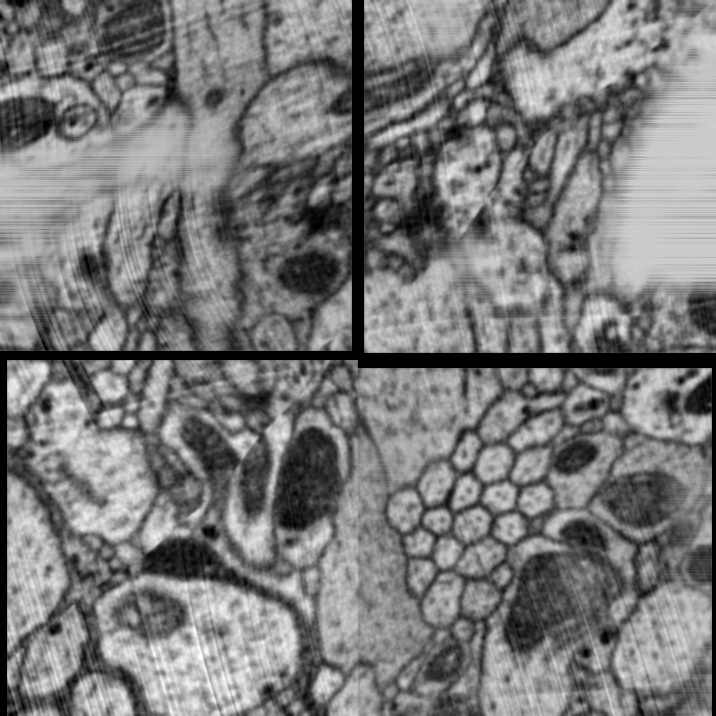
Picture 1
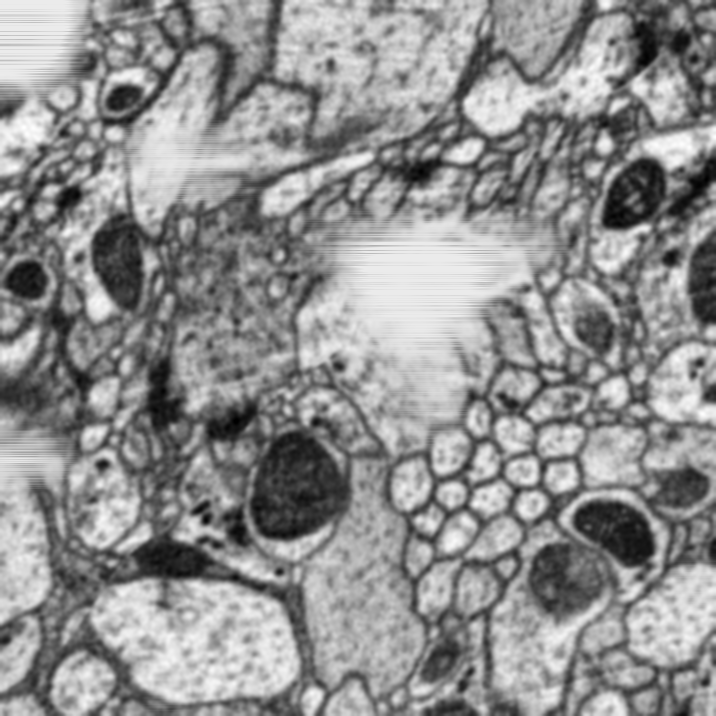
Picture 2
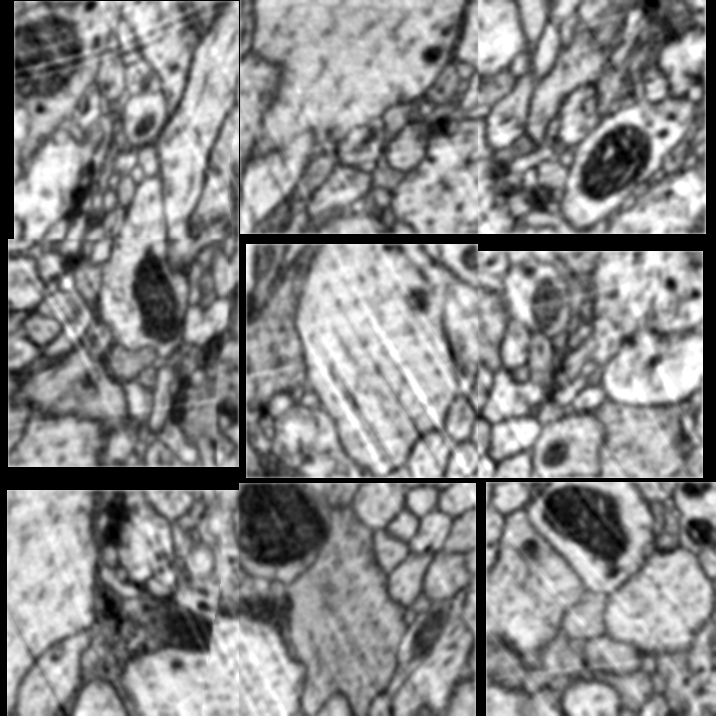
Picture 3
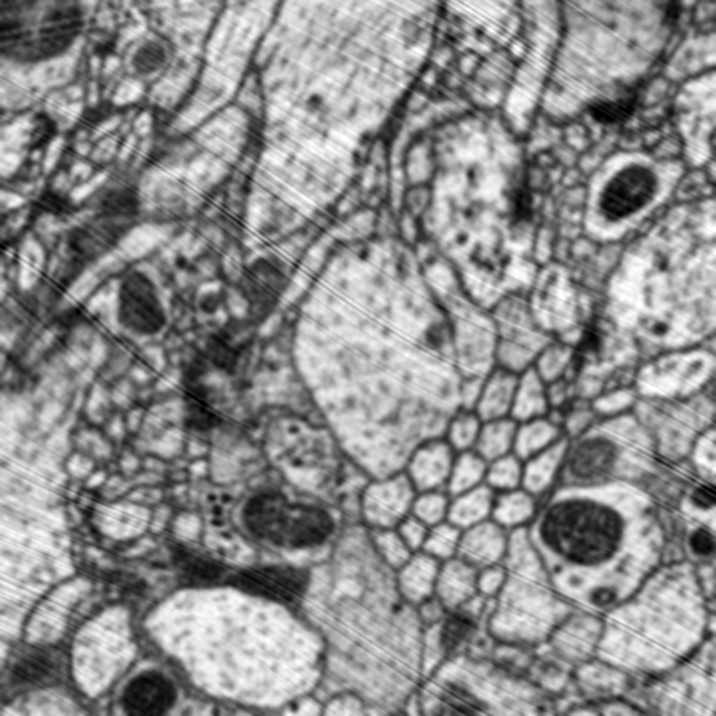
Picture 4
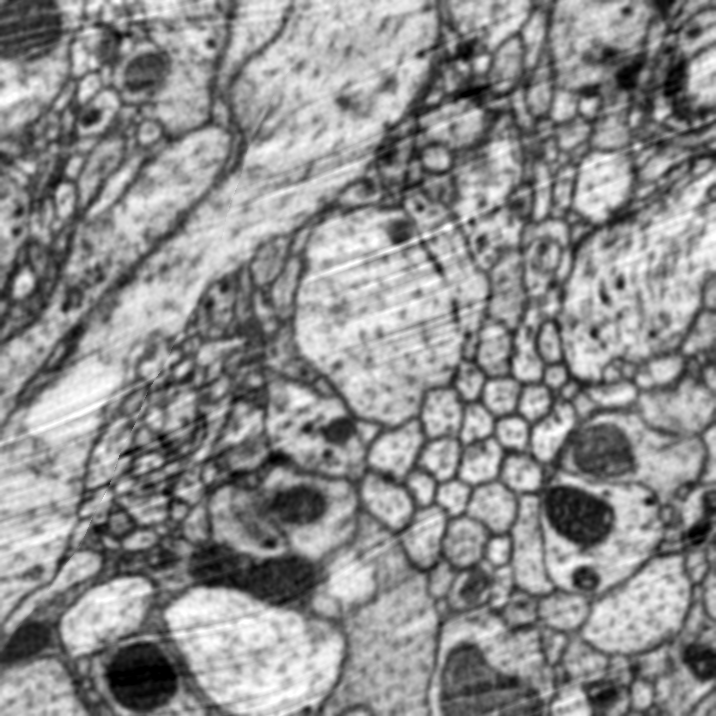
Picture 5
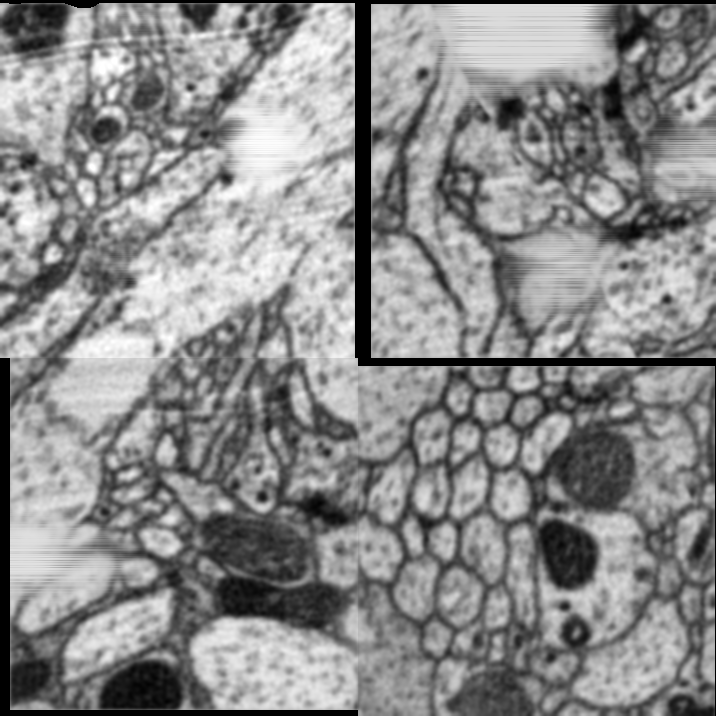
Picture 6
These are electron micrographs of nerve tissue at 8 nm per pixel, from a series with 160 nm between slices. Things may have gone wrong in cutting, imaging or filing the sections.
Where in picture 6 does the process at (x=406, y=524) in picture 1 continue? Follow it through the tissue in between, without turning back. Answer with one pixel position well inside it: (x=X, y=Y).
(x=389, y=492)

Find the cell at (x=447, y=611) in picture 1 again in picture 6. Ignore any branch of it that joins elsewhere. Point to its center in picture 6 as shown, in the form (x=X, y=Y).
(x=416, y=592)

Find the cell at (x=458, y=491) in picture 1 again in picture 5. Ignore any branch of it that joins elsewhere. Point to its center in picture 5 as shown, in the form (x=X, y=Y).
(x=479, y=421)

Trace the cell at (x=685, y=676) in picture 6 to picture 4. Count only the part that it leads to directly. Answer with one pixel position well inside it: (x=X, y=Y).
(x=688, y=698)

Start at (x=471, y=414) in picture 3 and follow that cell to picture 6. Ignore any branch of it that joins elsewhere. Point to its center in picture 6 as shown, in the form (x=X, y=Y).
(x=460, y=393)

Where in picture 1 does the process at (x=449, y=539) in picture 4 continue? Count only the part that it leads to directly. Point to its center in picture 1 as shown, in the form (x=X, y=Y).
(x=449, y=548)

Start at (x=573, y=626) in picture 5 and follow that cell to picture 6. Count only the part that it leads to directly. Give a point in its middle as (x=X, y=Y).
(x=558, y=669)

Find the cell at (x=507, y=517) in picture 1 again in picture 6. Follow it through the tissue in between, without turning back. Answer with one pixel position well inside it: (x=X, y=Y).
(x=511, y=495)

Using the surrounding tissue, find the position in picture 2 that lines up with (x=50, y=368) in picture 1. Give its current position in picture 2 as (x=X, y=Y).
(x=59, y=362)

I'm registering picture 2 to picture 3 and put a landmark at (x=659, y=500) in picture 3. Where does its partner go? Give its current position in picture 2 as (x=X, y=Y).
(x=686, y=514)

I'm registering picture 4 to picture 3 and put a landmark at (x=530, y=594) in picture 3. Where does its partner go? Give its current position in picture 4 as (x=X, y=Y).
(x=537, y=622)

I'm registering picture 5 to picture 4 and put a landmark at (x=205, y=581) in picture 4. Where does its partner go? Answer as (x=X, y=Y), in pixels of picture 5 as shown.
(x=207, y=577)

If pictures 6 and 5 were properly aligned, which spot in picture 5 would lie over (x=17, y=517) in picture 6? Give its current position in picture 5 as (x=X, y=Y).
(x=3, y=534)

